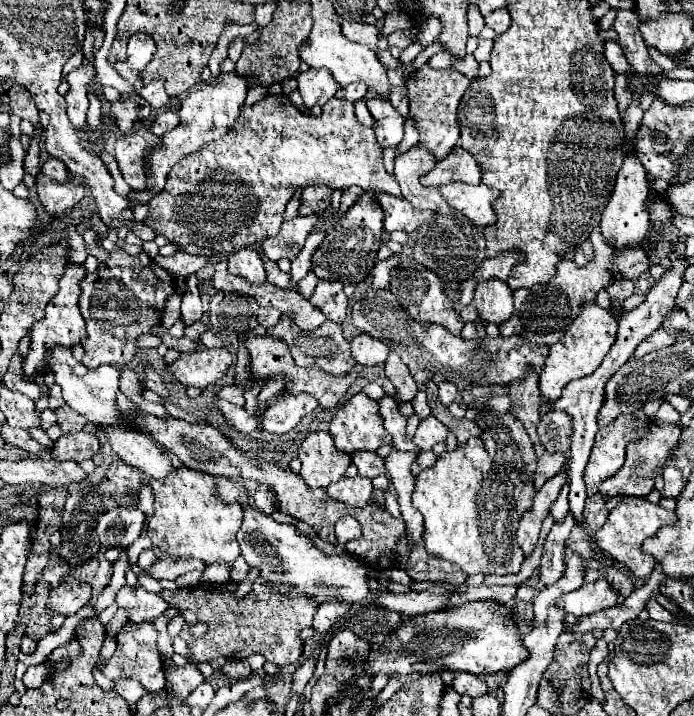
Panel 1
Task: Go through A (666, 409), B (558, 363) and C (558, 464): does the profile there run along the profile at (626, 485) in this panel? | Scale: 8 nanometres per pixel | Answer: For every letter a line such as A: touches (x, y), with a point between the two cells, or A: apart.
A: touches (666, 421)
B: apart
C: apart

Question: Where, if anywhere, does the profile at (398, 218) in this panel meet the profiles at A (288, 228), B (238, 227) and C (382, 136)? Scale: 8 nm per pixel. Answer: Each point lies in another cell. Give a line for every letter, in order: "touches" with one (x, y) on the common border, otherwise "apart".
A: apart
B: touches (389, 193)
C: apart

